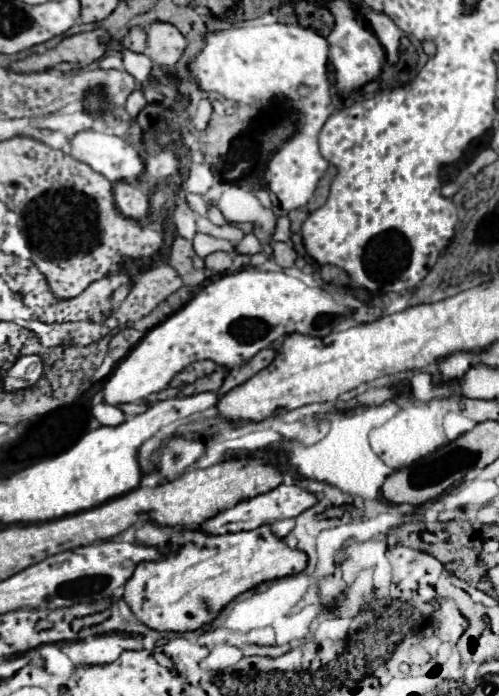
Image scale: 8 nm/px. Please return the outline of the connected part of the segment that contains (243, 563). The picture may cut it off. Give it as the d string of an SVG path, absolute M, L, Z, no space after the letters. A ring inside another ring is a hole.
M148 520L136 528L134 544L154 546L160 552L170 548L168 556L162 560L140 562L122 594L122 600L138 620L160 632L198 630L204 624L210 624L236 596L262 582L298 574L308 564L306 552L284 544L268 524L254 530L212 536L202 530L160 526Z

